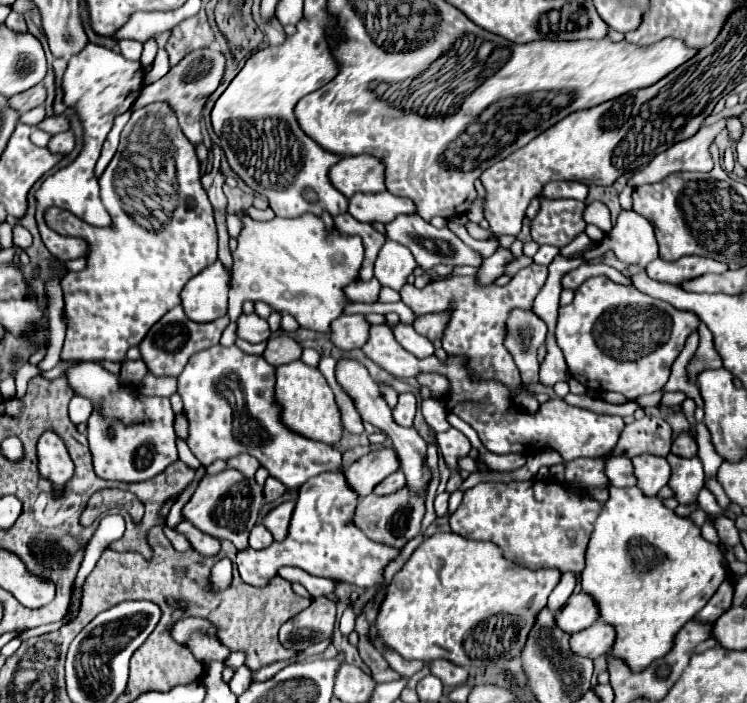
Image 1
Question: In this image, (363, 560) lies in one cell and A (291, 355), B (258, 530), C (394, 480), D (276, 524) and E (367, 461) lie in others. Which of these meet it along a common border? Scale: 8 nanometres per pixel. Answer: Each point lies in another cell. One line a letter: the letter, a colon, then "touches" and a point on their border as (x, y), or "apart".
A: apart
B: touches (260, 549)
C: apart
D: touches (289, 524)
E: touches (348, 484)

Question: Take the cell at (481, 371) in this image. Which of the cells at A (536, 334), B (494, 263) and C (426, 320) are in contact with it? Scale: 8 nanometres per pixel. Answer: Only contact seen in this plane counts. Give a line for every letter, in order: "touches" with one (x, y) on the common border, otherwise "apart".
A: touches (507, 349)
B: touches (479, 282)
C: touches (438, 312)

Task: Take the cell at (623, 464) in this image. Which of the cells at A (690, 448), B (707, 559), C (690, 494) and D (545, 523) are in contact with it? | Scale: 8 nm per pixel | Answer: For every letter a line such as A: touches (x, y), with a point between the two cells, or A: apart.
A: apart
B: touches (623, 487)
C: apart
D: apart

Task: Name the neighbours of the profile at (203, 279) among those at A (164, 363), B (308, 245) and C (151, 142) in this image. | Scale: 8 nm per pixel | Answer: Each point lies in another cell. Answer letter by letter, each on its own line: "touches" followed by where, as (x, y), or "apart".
A: touches (197, 321)
B: touches (227, 296)
C: touches (193, 277)

